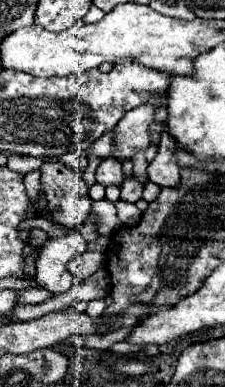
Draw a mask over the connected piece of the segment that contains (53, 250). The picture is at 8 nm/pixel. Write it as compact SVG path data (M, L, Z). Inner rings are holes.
M73 228L69 234L59 238L47 238L37 248L35 258L35 280L39 286L55 296L67 292L73 286L73 276L67 270L67 262L85 250L87 244L81 238L79 228Z

